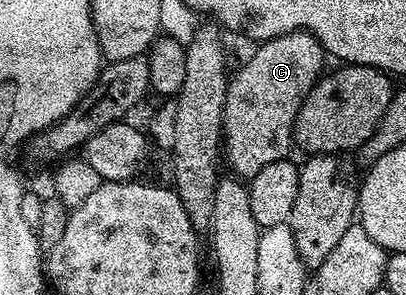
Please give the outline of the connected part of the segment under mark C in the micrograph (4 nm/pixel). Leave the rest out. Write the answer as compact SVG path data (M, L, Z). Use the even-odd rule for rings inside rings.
M290 32L272 40L262 41L259 48L239 68L239 73L230 77L227 97L223 107L223 138L221 156L232 173L239 178L256 176L269 162L288 159L287 151L293 148L295 120L303 105L303 99L311 87L324 75L325 53L319 40L311 32Z

